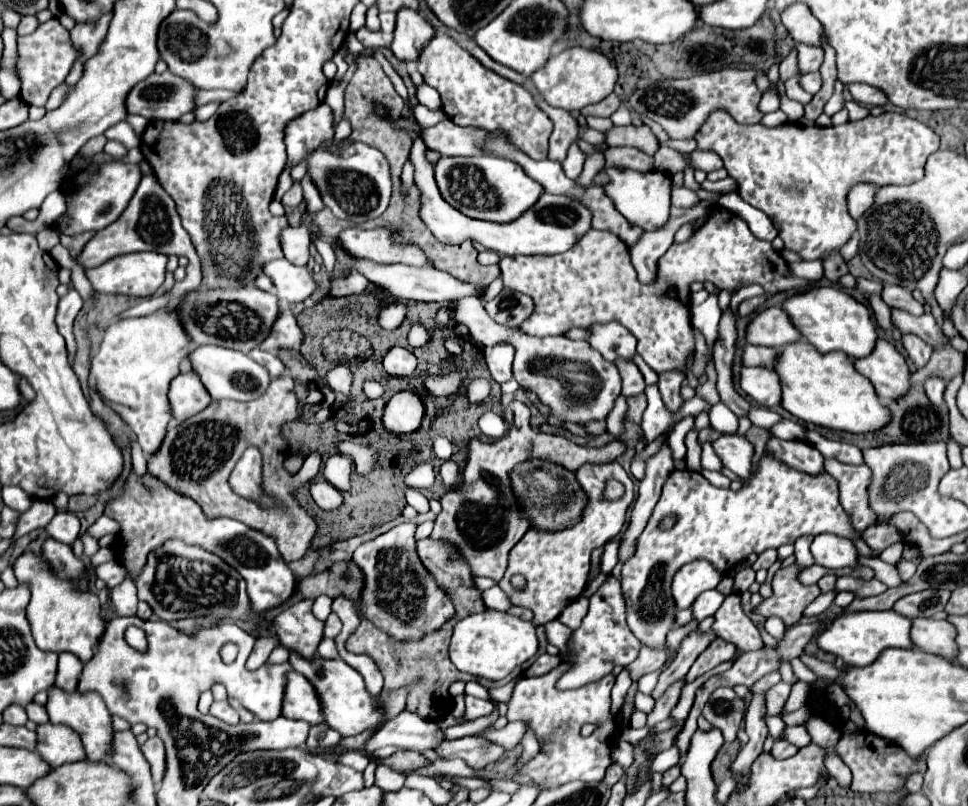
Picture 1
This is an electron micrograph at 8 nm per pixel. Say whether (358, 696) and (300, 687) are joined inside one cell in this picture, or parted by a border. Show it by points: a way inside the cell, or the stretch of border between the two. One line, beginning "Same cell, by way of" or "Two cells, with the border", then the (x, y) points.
Two cells, with the border (293, 671), (300, 672), (317, 689), (317, 694), (319, 694), (322, 702), (322, 711), (325, 715), (326, 723)

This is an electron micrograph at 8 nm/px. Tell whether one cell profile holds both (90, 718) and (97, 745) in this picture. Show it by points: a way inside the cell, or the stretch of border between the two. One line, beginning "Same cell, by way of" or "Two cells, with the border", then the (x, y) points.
Same cell, by way of (94, 732)

